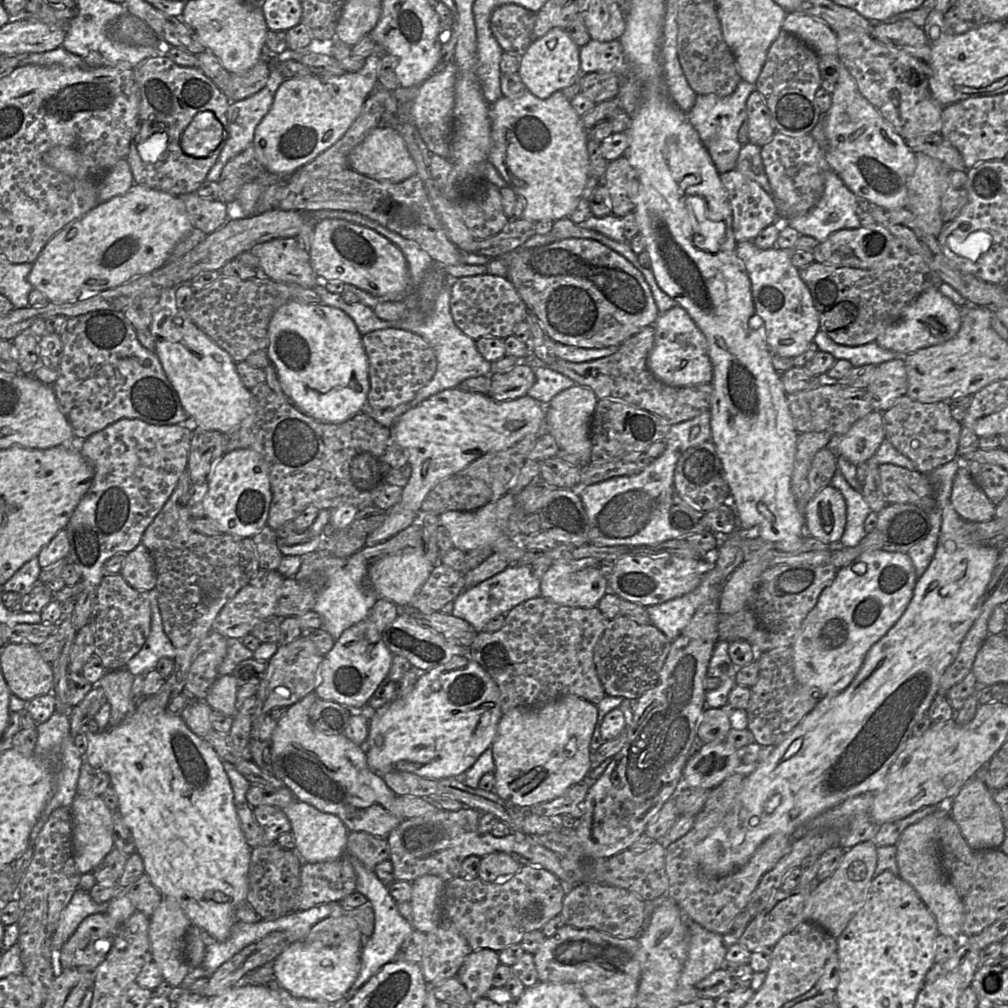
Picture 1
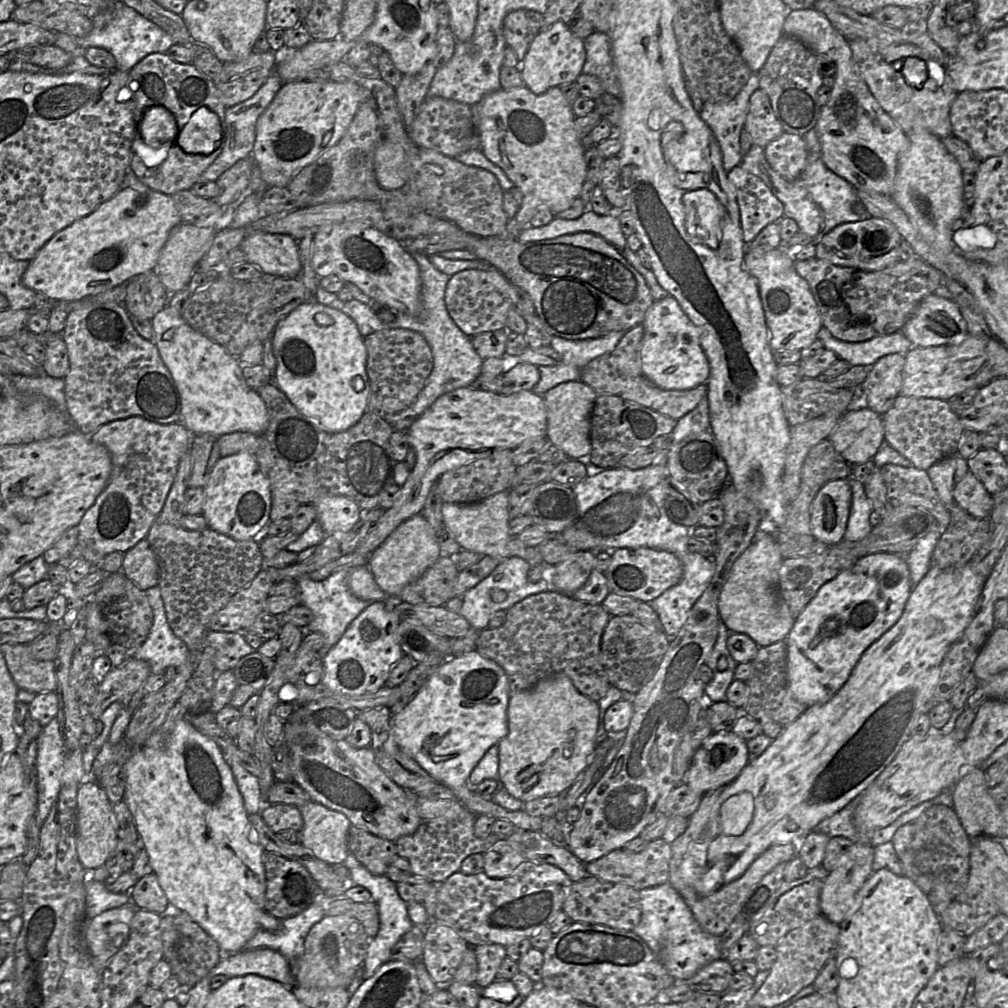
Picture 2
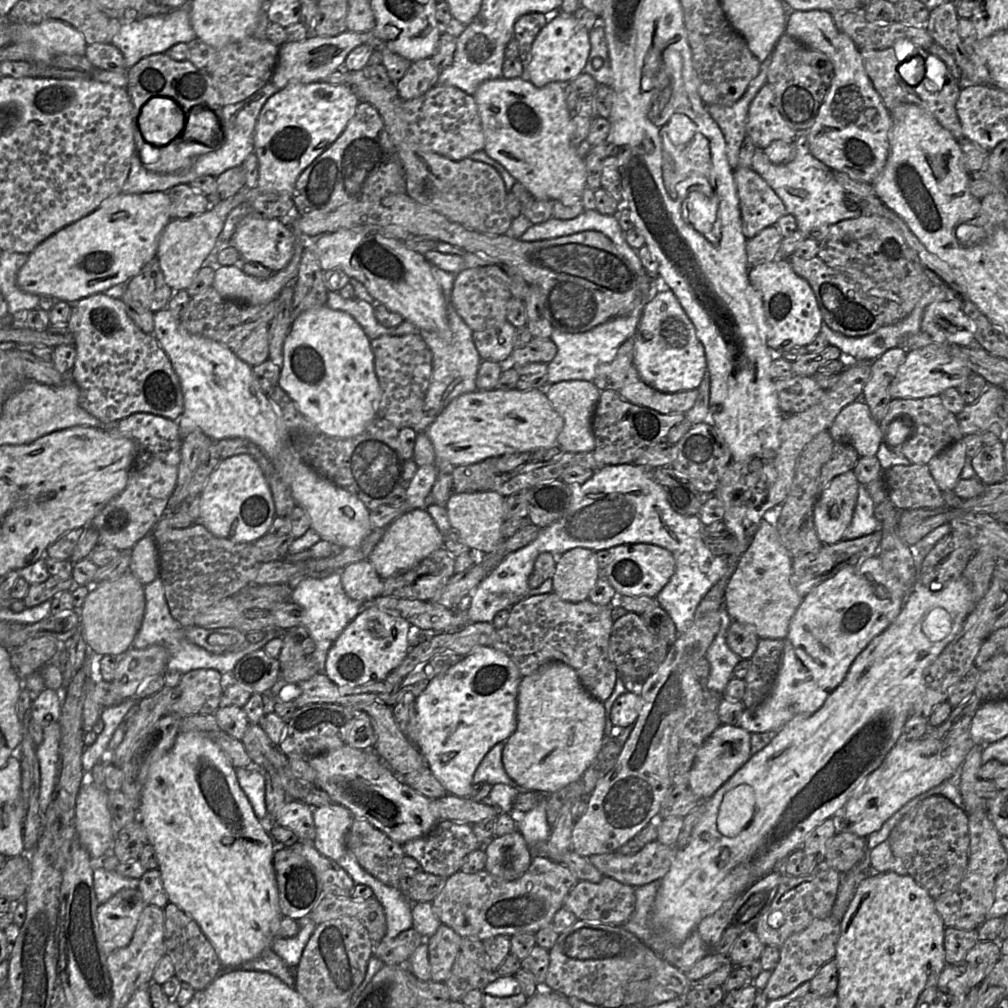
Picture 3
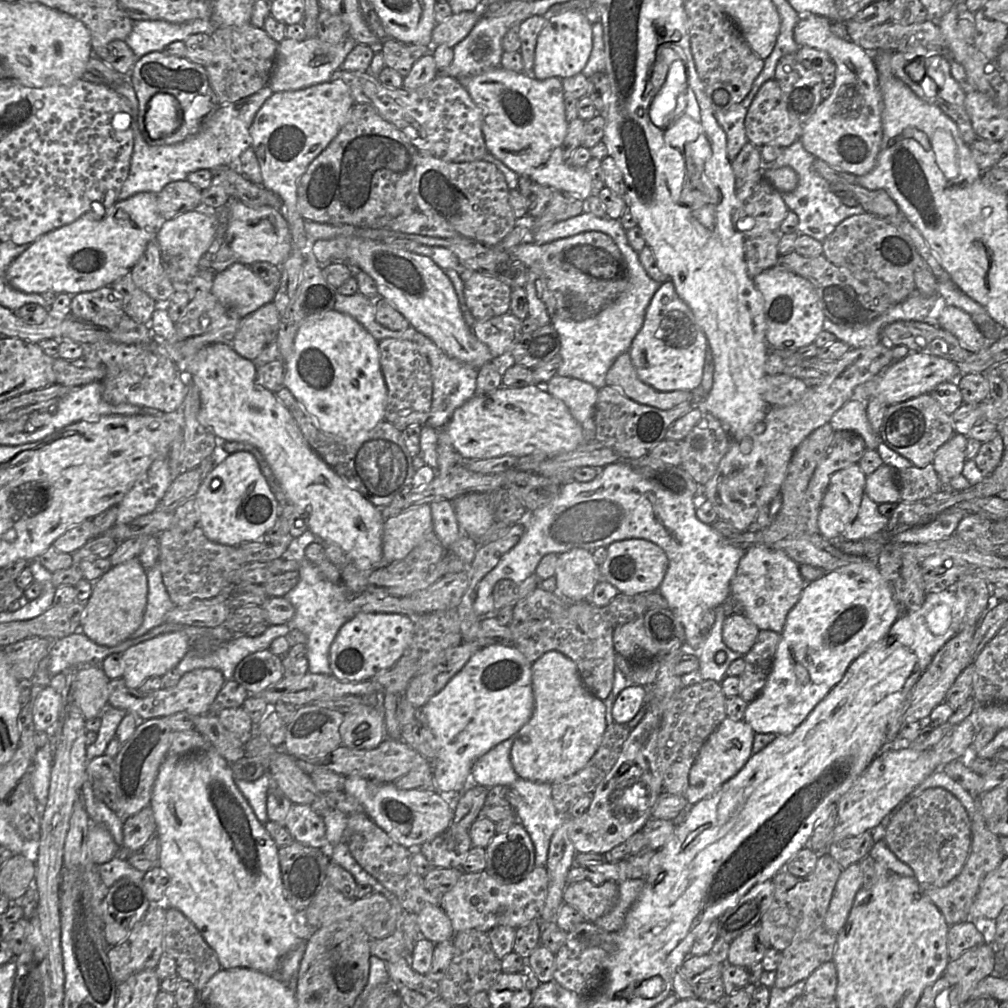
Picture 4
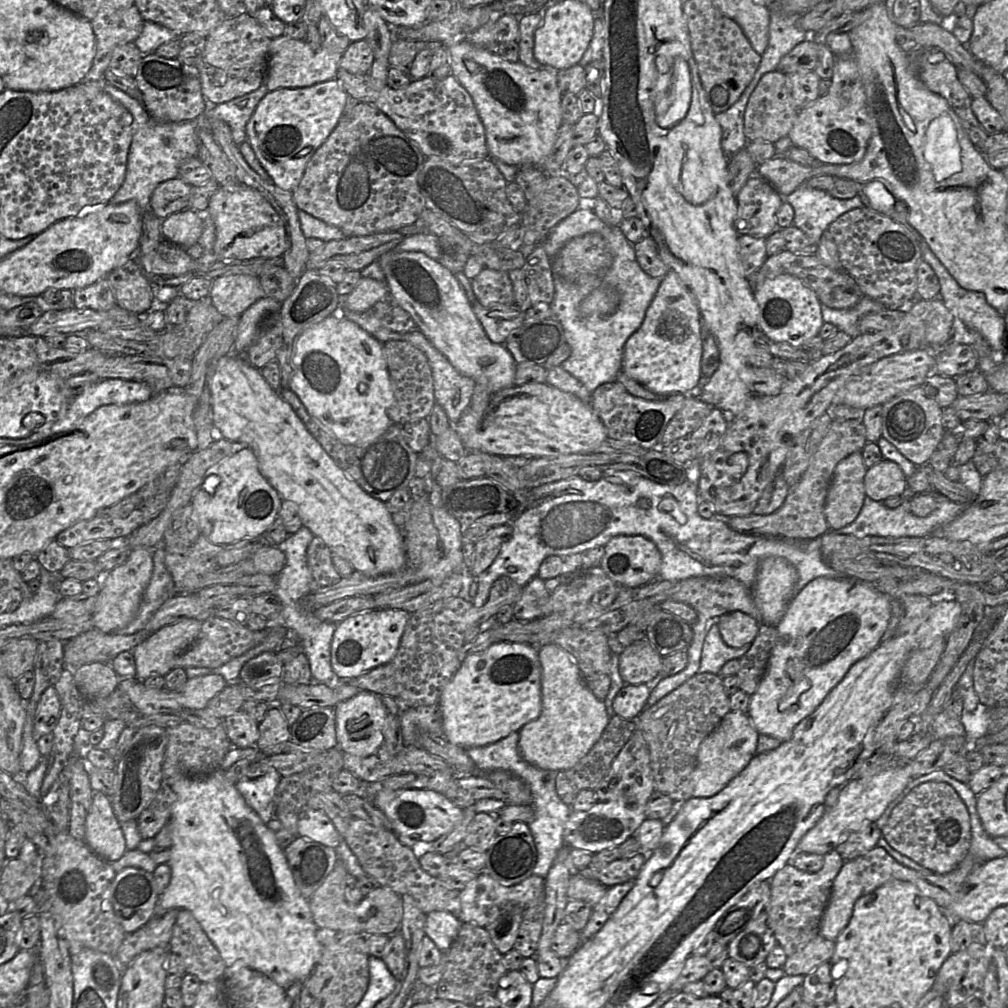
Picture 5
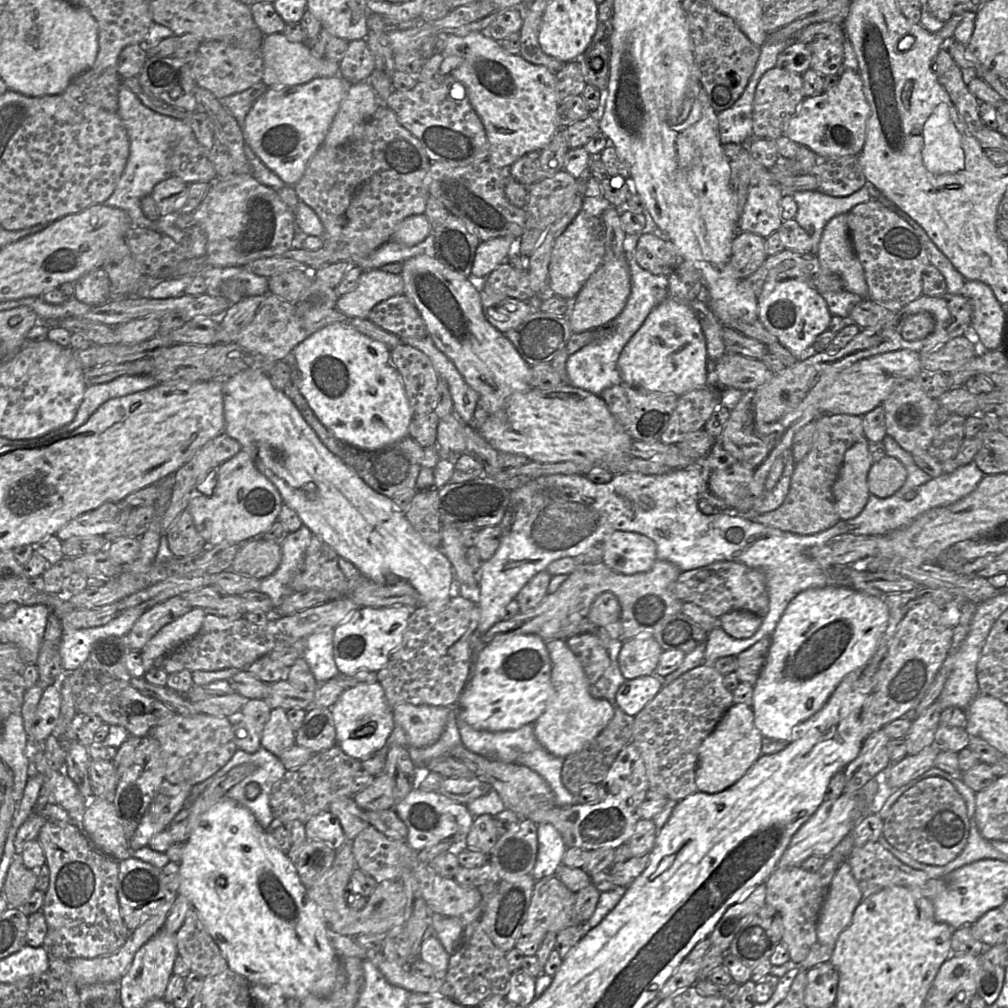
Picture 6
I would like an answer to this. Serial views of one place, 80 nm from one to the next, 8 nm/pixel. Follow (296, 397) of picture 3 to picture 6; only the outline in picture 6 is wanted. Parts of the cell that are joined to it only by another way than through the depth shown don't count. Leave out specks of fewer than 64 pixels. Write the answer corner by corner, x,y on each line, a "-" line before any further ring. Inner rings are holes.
327,325
301,341
290,354
300,373
299,391
318,420
339,440
360,450
375,451
408,435
413,419
398,371
391,362
390,348
349,325

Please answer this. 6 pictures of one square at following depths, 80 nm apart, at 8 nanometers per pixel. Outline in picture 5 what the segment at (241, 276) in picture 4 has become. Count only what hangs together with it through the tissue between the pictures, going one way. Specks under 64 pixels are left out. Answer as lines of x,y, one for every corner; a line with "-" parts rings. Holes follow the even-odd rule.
247,274
217,277
209,295
214,307
224,317
240,317
252,304
266,297
259,278

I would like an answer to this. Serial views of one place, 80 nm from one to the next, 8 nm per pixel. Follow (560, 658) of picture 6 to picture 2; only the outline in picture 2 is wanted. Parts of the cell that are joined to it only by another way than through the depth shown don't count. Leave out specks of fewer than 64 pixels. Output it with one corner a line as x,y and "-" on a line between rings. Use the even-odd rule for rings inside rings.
557,673
540,680
532,688
513,692
510,695
507,708
508,733
501,739
497,746
499,749
499,785
502,786
514,798
523,802
531,801
545,796
555,796
567,790
578,778
581,772
591,764
593,752
595,750
595,739
599,724
599,706
598,703
587,696
581,694
573,685
570,678

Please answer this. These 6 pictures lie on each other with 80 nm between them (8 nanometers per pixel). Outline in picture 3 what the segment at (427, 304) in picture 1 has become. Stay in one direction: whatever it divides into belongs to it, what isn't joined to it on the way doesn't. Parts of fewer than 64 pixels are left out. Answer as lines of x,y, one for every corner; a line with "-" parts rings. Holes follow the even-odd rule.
432,264
431,271
434,278
440,284
444,296
448,318
447,328
441,331
427,331
404,320
399,326
395,327
395,329
398,330
398,334
393,334
393,336
407,334
419,335
424,340
432,354
432,375
425,396
422,417
413,427
417,433
425,431
452,400
462,394
477,390
477,373
483,362
473,341
473,331
458,315
452,304
452,289
456,274
443,271

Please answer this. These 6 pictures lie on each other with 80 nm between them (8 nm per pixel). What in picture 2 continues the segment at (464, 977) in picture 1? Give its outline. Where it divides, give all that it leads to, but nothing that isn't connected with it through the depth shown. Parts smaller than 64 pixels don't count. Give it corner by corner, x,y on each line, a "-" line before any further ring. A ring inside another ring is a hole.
482,944
474,947
478,964
475,985
484,989
496,980
497,971
506,957
506,947
501,944

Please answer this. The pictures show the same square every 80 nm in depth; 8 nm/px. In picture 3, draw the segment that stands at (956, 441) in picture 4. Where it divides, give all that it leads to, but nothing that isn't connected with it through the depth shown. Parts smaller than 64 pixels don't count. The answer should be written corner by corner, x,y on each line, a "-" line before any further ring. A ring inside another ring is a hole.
961,439
940,452
928,463
930,473
942,492
955,488
966,459
966,444

